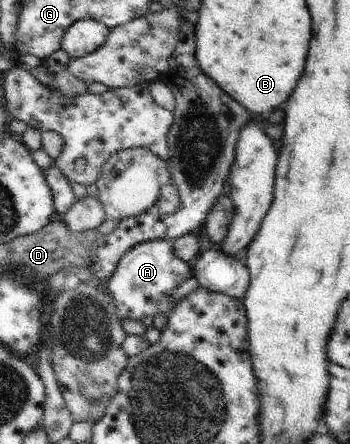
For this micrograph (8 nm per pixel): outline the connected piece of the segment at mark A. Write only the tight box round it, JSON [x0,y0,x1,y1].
[103,239,191,320]

